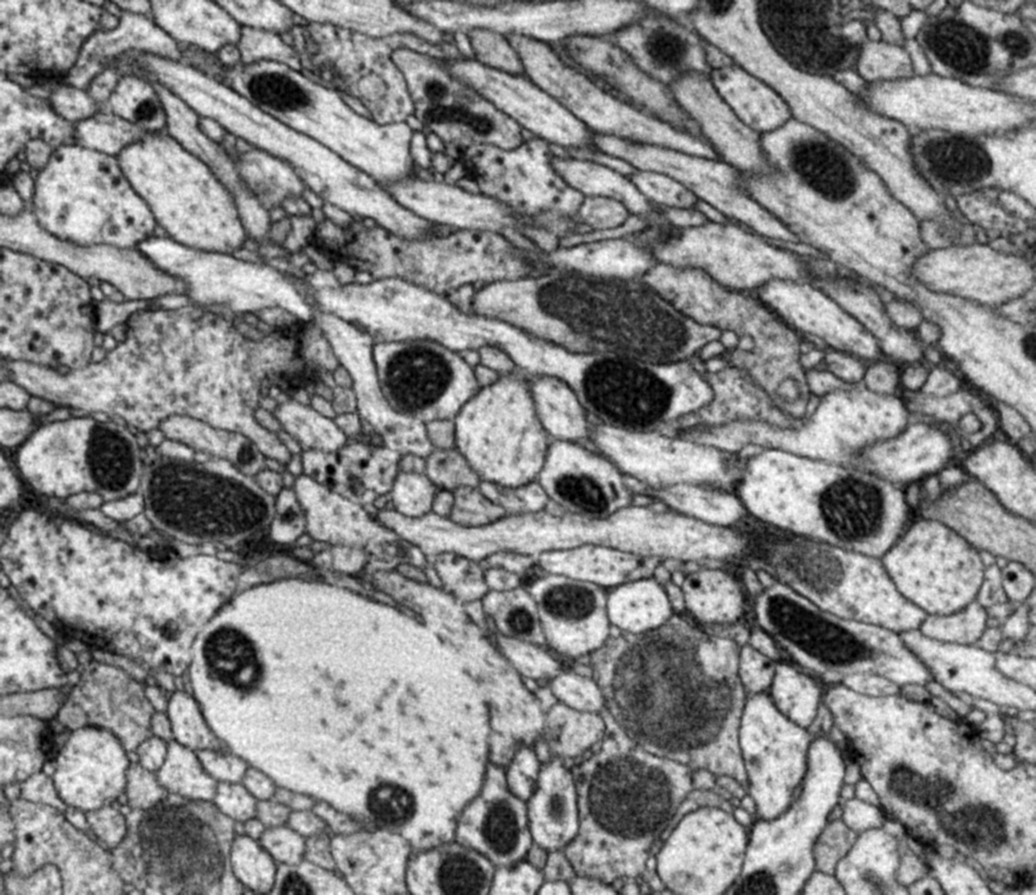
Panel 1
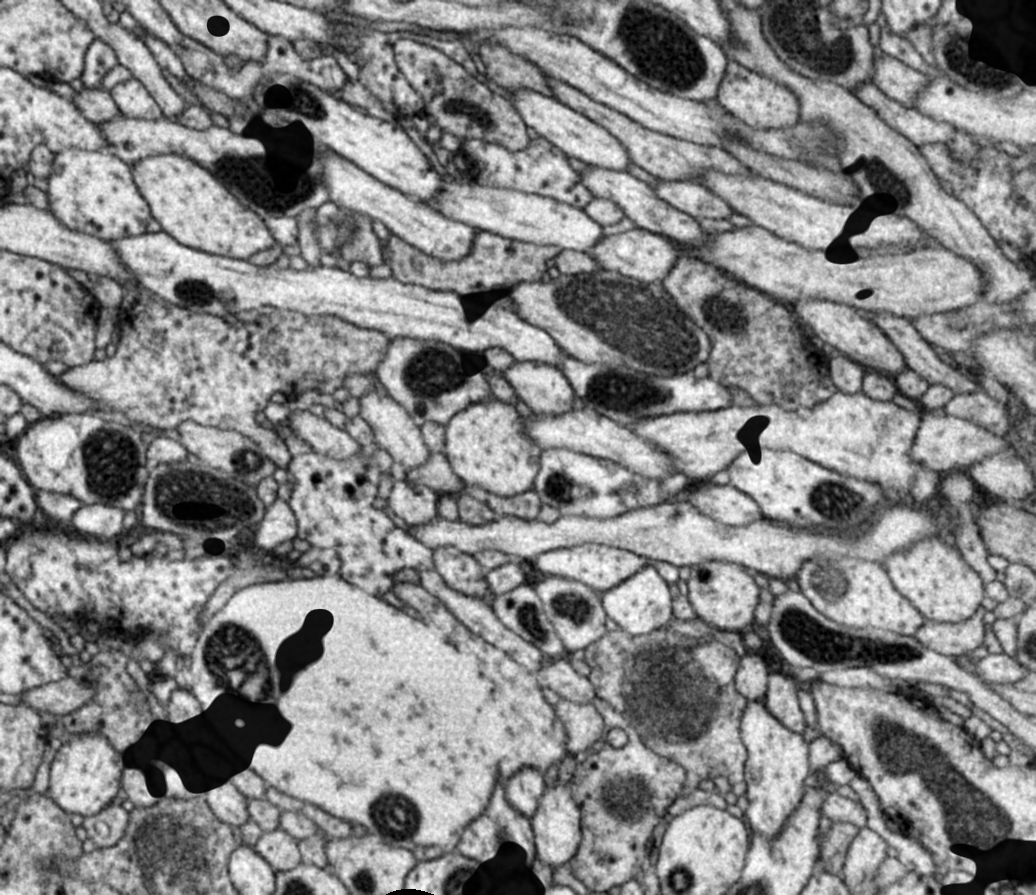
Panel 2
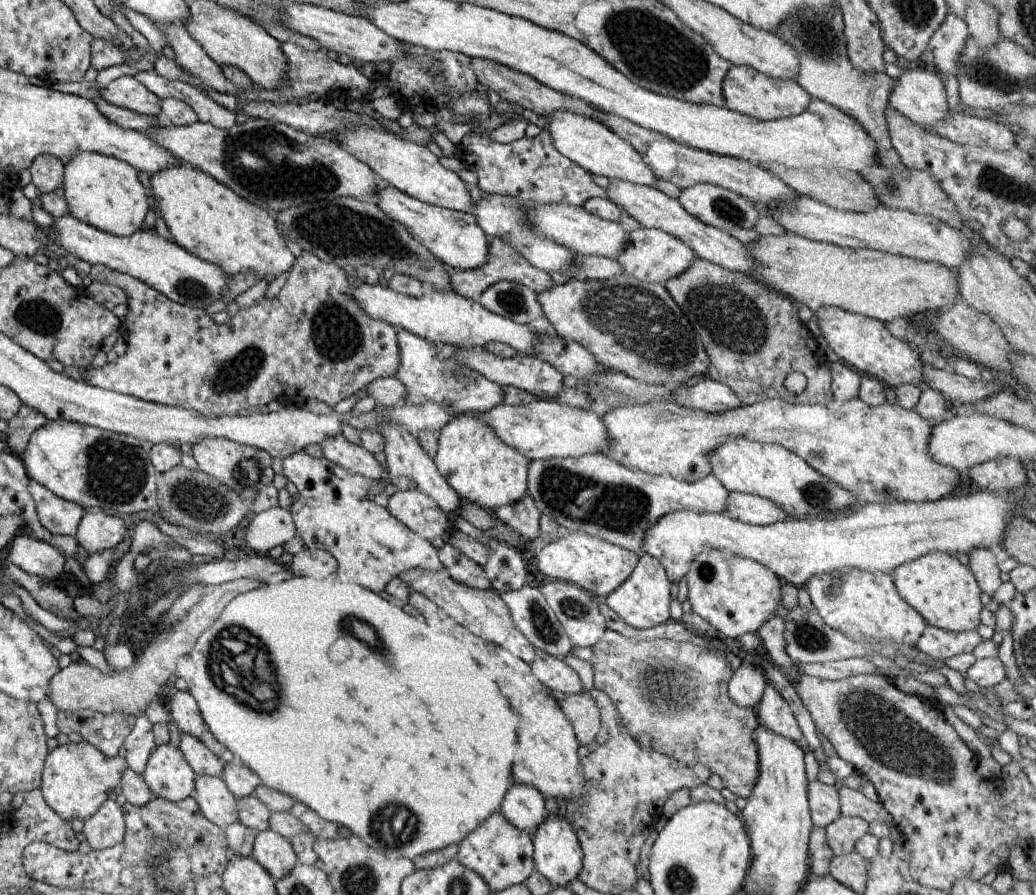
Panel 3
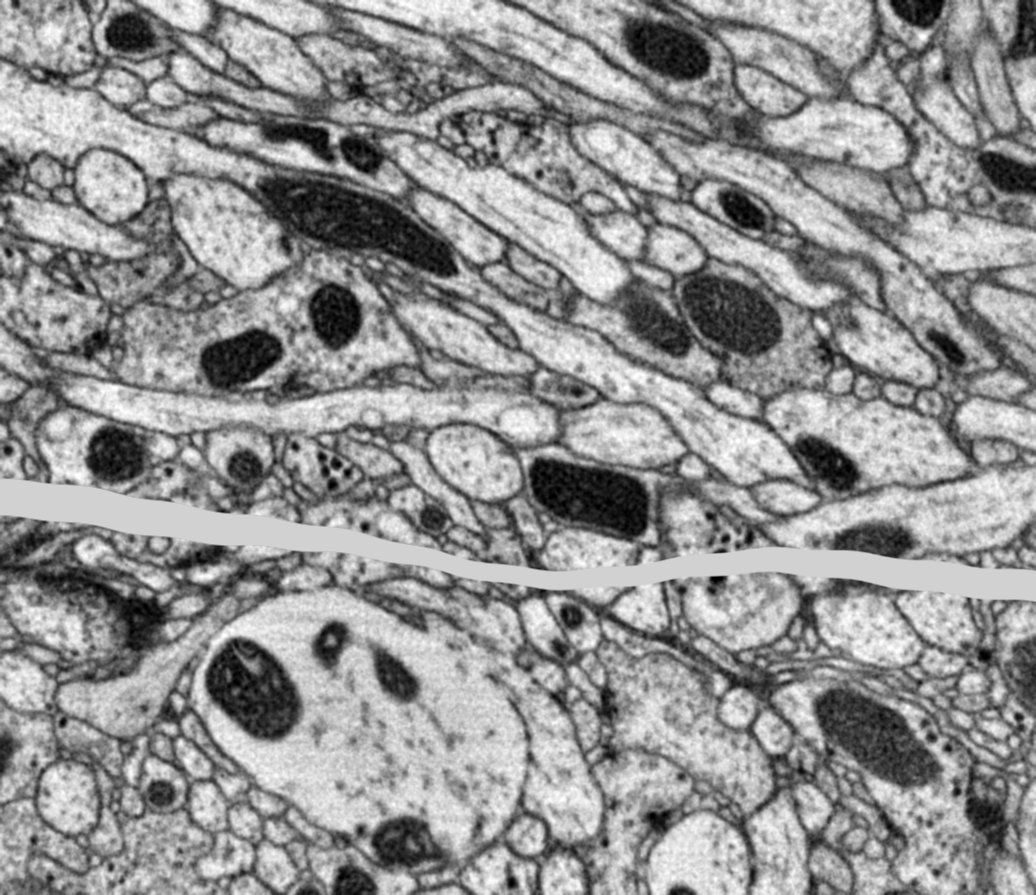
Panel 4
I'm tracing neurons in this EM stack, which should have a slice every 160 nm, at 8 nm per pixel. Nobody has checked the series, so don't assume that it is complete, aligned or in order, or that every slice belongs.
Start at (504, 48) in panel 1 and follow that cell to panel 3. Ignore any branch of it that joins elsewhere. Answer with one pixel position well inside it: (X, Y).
(517, 87)

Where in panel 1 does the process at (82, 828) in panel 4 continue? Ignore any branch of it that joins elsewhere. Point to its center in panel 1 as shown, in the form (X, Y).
(91, 771)

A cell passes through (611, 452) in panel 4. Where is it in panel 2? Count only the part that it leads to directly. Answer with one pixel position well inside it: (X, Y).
(871, 440)

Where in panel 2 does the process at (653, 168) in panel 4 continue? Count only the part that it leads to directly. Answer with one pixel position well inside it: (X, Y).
(576, 136)

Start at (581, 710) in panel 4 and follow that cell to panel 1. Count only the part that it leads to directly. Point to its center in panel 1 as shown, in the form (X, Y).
(569, 733)

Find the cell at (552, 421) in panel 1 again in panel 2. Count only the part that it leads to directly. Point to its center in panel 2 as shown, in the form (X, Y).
(545, 390)

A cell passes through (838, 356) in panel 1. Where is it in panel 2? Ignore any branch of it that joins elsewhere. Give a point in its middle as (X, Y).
(846, 374)

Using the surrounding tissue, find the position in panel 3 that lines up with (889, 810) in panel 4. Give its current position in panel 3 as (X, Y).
(890, 799)

